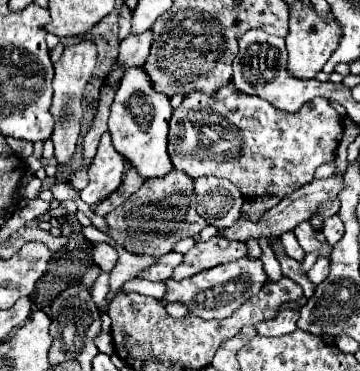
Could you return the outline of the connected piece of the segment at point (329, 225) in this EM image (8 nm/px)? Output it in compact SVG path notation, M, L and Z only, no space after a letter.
M333 215L323 223L323 235L329 243L337 243L343 237L343 221L339 215Z

